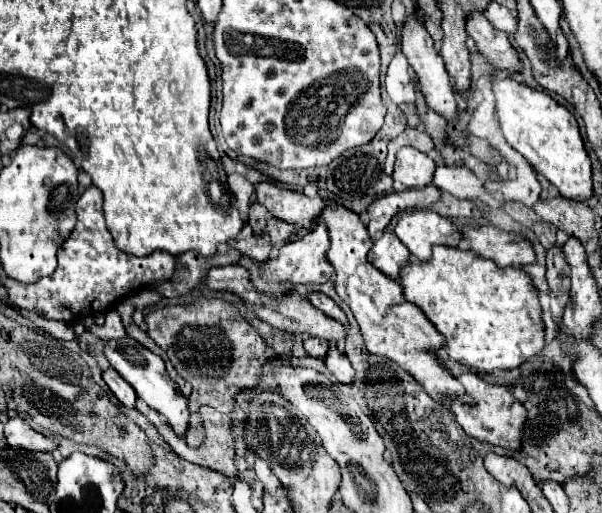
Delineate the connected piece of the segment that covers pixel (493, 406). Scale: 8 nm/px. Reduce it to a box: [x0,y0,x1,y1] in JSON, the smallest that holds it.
[437,350,527,452]

